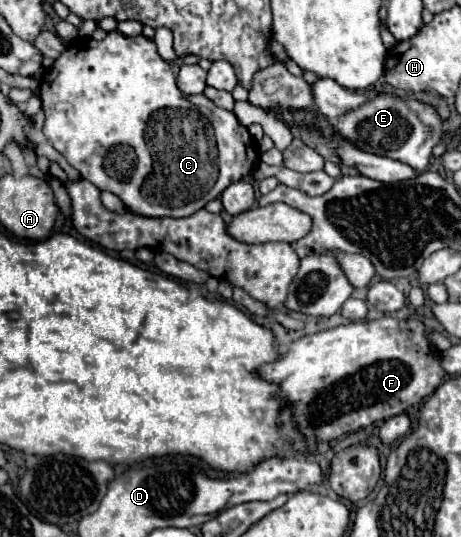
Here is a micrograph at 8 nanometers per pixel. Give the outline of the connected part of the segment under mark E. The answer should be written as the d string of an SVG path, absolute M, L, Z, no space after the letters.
M378 94L372 100L366 100L360 108L350 110L338 118L336 130L342 140L348 140L352 146L372 152L378 156L386 156L398 162L412 166L416 172L424 172L430 164L432 148L442 142L442 118L432 104L414 100L414 98L398 98L392 94Z

